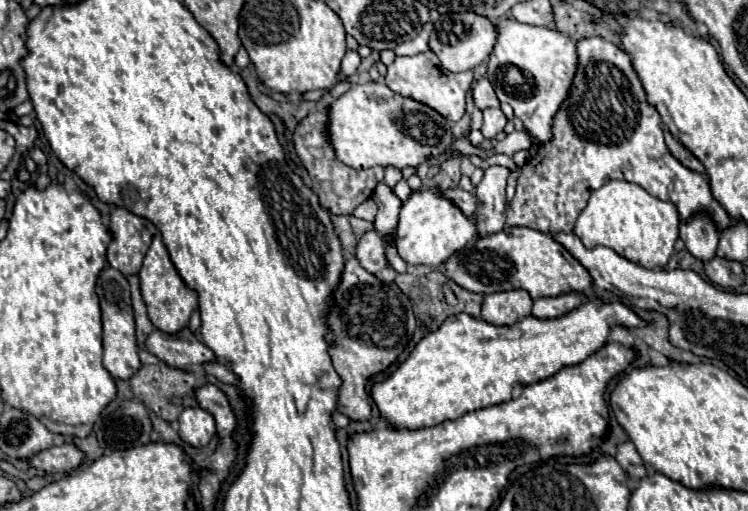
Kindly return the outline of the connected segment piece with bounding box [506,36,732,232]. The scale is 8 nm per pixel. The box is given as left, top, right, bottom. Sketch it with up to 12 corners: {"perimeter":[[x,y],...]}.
{"perimeter":[[576,42],[506,224],[572,232],[608,180],[732,220],[664,144],[628,54]]}

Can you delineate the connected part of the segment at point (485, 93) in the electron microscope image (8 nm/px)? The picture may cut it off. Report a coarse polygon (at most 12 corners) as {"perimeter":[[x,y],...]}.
{"perimeter":[[488,78],[474,82],[472,98],[478,110],[500,108]]}

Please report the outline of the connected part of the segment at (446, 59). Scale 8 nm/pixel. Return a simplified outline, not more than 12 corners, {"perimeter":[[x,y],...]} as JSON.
{"perimeter":[[444,14],[428,46],[450,72],[474,70],[496,42],[478,14]]}

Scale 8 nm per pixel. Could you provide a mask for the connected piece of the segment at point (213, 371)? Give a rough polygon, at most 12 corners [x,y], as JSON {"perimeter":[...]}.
{"perimeter":[[218,361],[204,365],[225,384],[236,385],[237,376]]}

